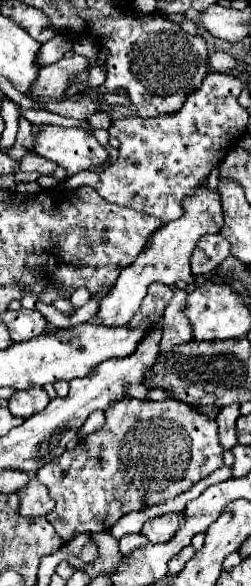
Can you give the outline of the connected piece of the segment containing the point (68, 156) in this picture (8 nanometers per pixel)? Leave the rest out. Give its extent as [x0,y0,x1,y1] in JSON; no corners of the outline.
[34,125,110,175]

